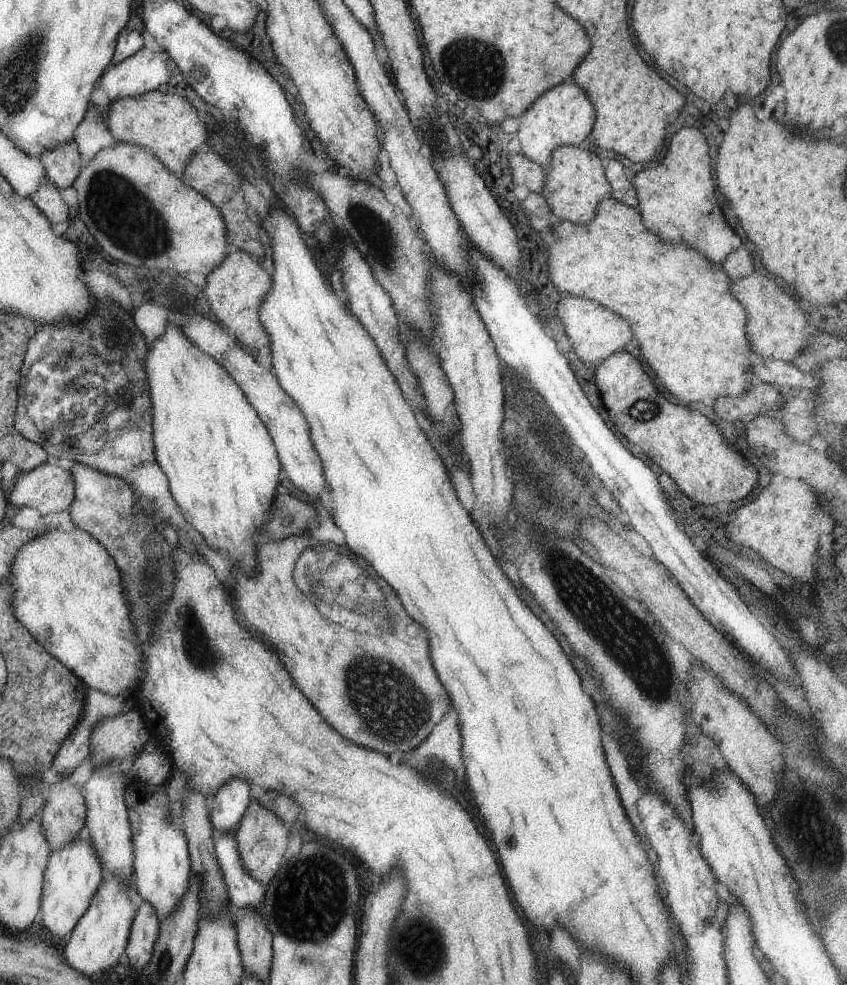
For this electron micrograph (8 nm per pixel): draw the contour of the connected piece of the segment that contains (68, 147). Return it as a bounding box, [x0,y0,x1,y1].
[40,141,82,189]

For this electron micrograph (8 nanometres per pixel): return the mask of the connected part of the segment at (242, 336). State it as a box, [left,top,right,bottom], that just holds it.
[203,249,272,350]

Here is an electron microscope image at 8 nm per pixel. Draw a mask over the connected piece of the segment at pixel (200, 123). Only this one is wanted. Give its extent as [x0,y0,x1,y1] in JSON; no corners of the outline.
[106,91,211,175]

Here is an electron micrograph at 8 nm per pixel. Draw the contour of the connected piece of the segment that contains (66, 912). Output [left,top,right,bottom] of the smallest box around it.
[40,827,104,942]

